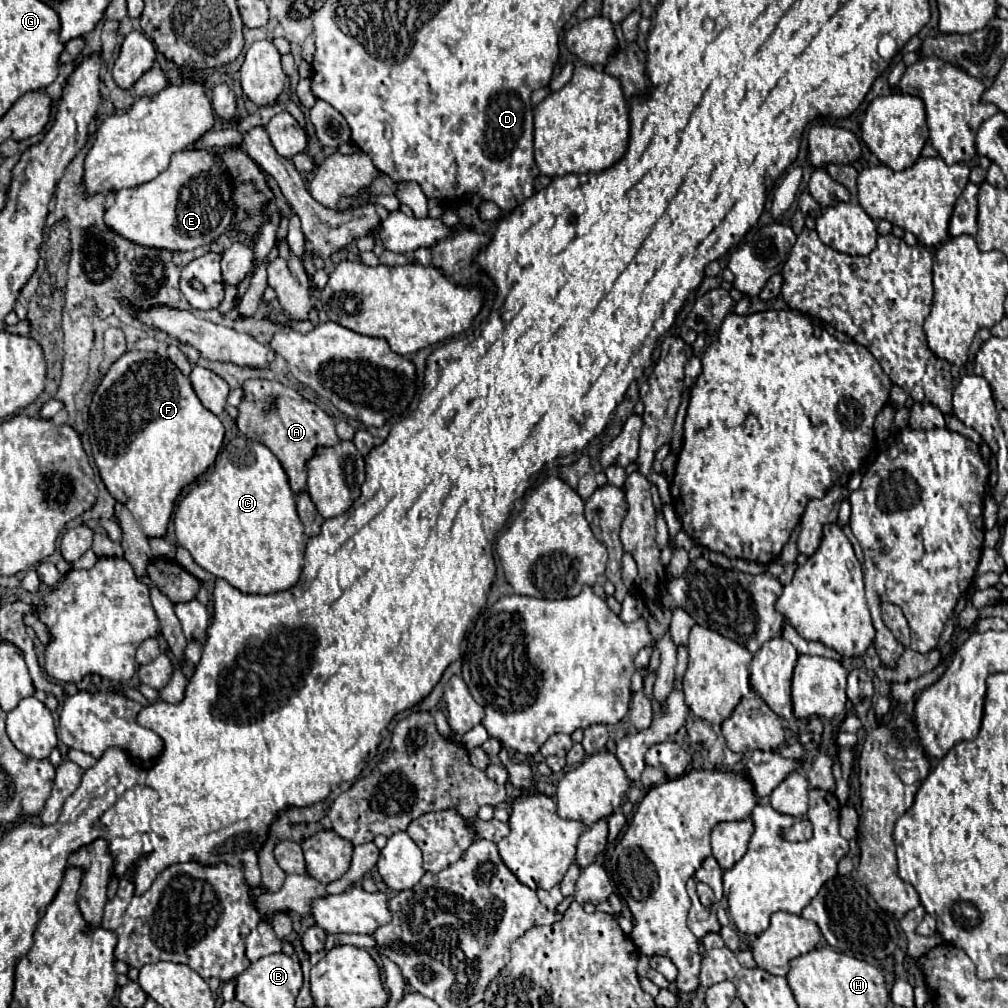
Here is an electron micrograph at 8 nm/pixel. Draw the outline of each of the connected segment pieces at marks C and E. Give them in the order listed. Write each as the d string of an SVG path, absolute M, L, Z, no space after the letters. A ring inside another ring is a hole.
M235 437L239 443L227 443L209 471L187 487L185 497L175 511L175 535L197 565L229 581L243 593L277 593L291 589L303 569L303 523L295 509L295 495L279 459L257 441Z
M183 149L171 157L171 165L157 175L155 179L141 183L131 189L121 189L115 193L115 203L105 211L105 223L113 227L119 235L125 235L125 239L133 243L141 243L145 247L161 247L169 251L189 251L201 245L207 245L215 241L219 235L223 235L235 215L235 205L233 205L233 185L231 185L231 175L227 173L223 159L219 157L217 151L213 149ZM187 185L187 201L181 199L181 191Z

